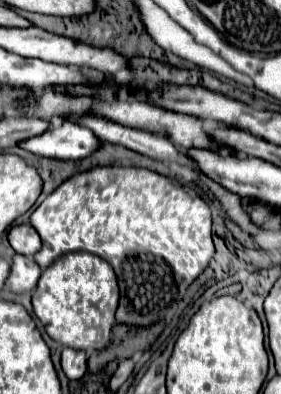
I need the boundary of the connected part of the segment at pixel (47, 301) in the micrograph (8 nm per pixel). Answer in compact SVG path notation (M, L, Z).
M74 251L56 259L40 275L32 305L46 333L60 345L78 351L102 351L110 341L118 295L120 291L112 267L98 255Z

